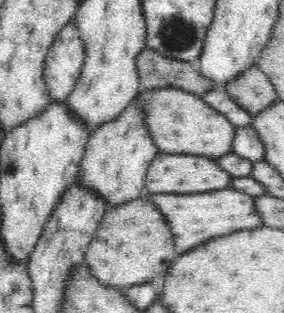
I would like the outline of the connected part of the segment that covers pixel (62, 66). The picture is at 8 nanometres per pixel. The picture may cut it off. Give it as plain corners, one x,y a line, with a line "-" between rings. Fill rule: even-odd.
70,22
57,35
46,55
44,81
51,101
66,101
79,81
85,56
81,35

